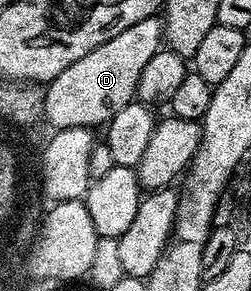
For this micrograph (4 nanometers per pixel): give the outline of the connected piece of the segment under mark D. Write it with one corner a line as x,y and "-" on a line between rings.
148,18
129,26
129,30
121,30
121,34
117,34
117,38
109,38
109,42
89,50
89,54
85,54
85,58
73,62
73,66
69,66
65,70
61,70
61,74
57,74
57,78
46,85
43,98
43,115
46,123
51,123
52,129
55,130
61,128
94,129
95,124
106,125
107,121
113,118
113,114
117,114
117,110
121,110
136,99
141,70
145,70
149,58
153,58
153,54
157,54
161,50
163,43
162,19

